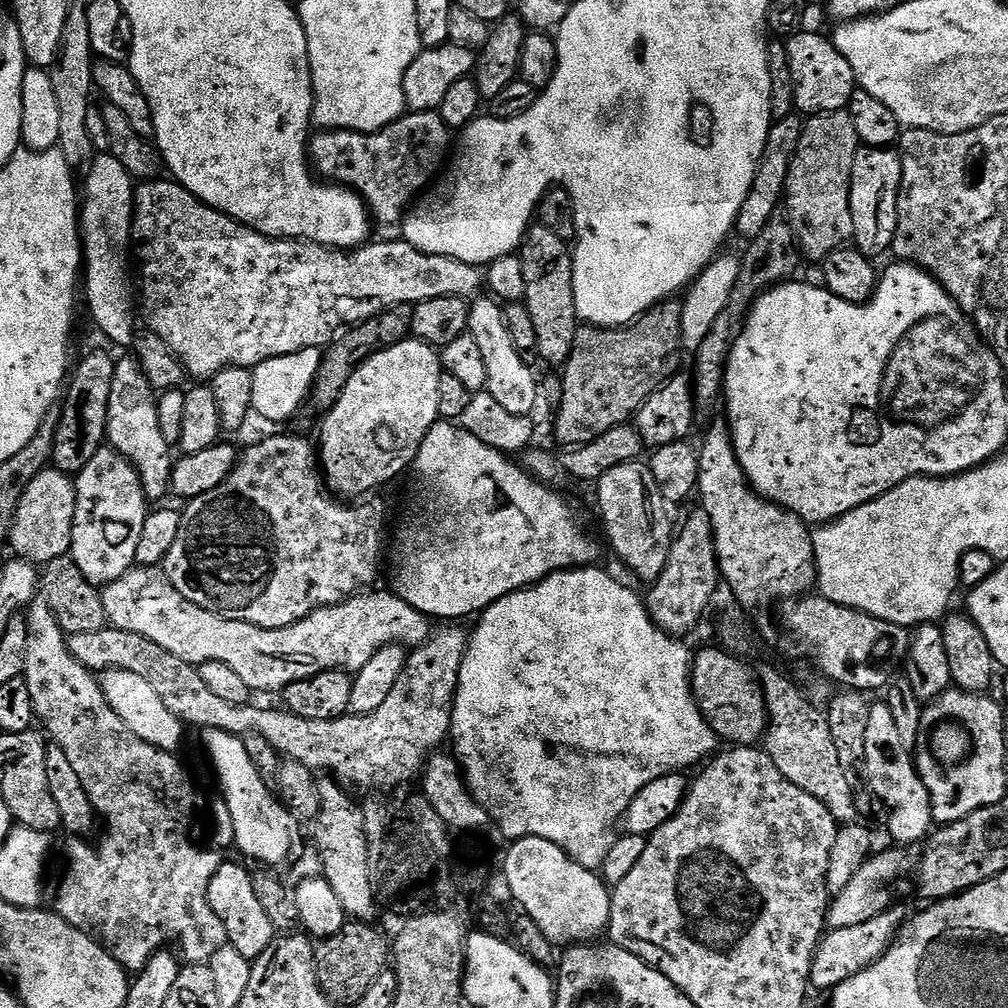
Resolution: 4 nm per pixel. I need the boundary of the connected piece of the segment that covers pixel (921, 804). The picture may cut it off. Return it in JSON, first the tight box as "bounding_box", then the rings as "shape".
{"bounding_box":[866,702,934,844],"shape":[[[884,702],[872,704],[870,722],[866,722],[866,766],[870,770],[872,793],[880,801],[886,816],[888,812],[889,834],[900,844],[923,841],[934,824],[932,803],[926,786],[920,781],[913,753],[901,741],[897,723]]]}

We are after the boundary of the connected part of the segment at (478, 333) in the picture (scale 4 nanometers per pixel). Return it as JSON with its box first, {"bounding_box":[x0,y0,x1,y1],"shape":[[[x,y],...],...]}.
{"bounding_box":[468,298,538,416],"shape":[[[476,298],[468,310],[468,332],[478,342],[482,359],[486,362],[486,391],[512,414],[528,416],[531,408],[538,404],[538,376],[524,365],[525,357],[517,352],[514,342],[510,342],[510,330],[504,325],[504,309],[495,299]]]}

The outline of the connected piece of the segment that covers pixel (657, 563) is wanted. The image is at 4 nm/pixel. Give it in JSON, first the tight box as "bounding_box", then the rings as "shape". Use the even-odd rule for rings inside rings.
{"bounding_box":[594,460,674,582],"shape":[[[631,460],[622,466],[614,466],[614,470],[606,470],[606,474],[602,474],[600,479],[595,481],[594,488],[596,488],[596,504],[600,507],[600,520],[604,523],[604,530],[608,534],[608,540],[612,543],[613,548],[616,550],[617,556],[630,568],[632,572],[640,580],[648,580],[647,582],[654,582],[661,574],[662,570],[666,570],[666,558],[670,558],[670,542],[672,541],[672,534],[674,531],[674,516],[670,511],[670,505],[667,500],[662,498],[662,490],[658,490],[658,482],[654,482],[654,474],[651,467],[647,463],[637,462]]]}

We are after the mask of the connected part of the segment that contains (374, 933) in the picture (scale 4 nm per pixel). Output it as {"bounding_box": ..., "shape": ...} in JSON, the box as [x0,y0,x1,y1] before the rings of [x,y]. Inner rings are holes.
{"bounding_box":[316,922,390,1006],"shape":[[[348,922],[338,934],[319,941],[316,950],[316,977],[322,990],[337,1005],[350,1006],[372,983],[380,977],[390,964],[390,940],[368,922]]]}

